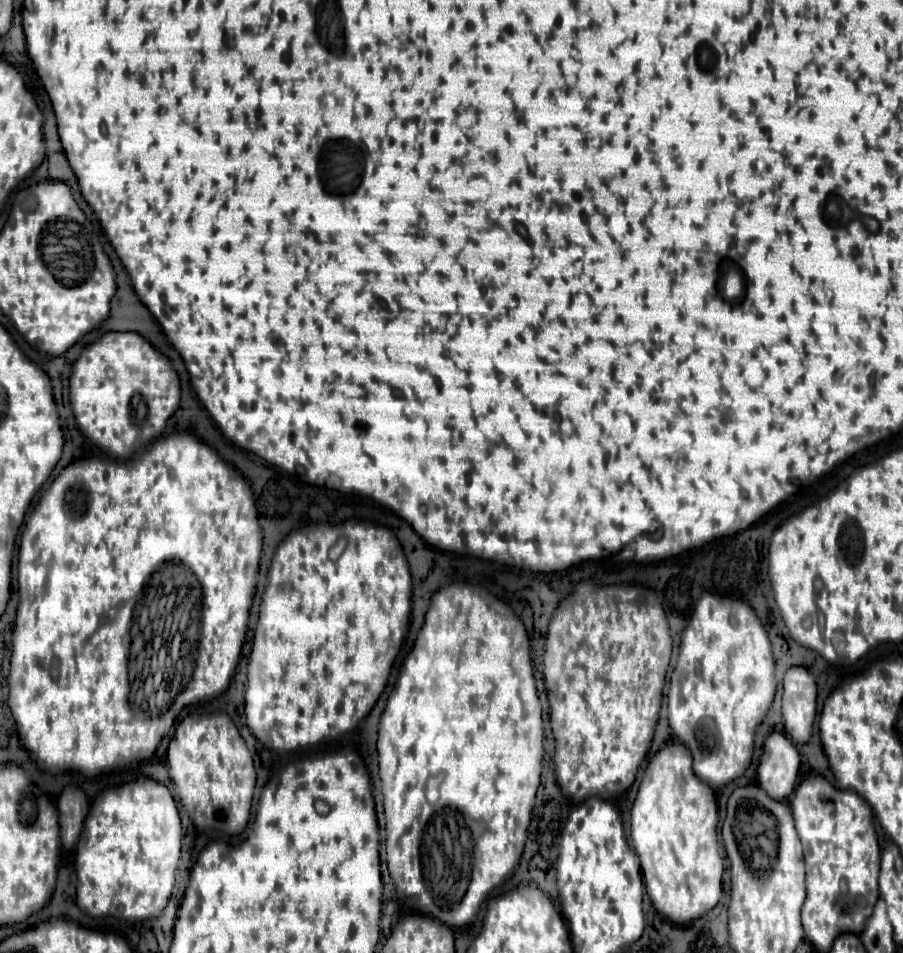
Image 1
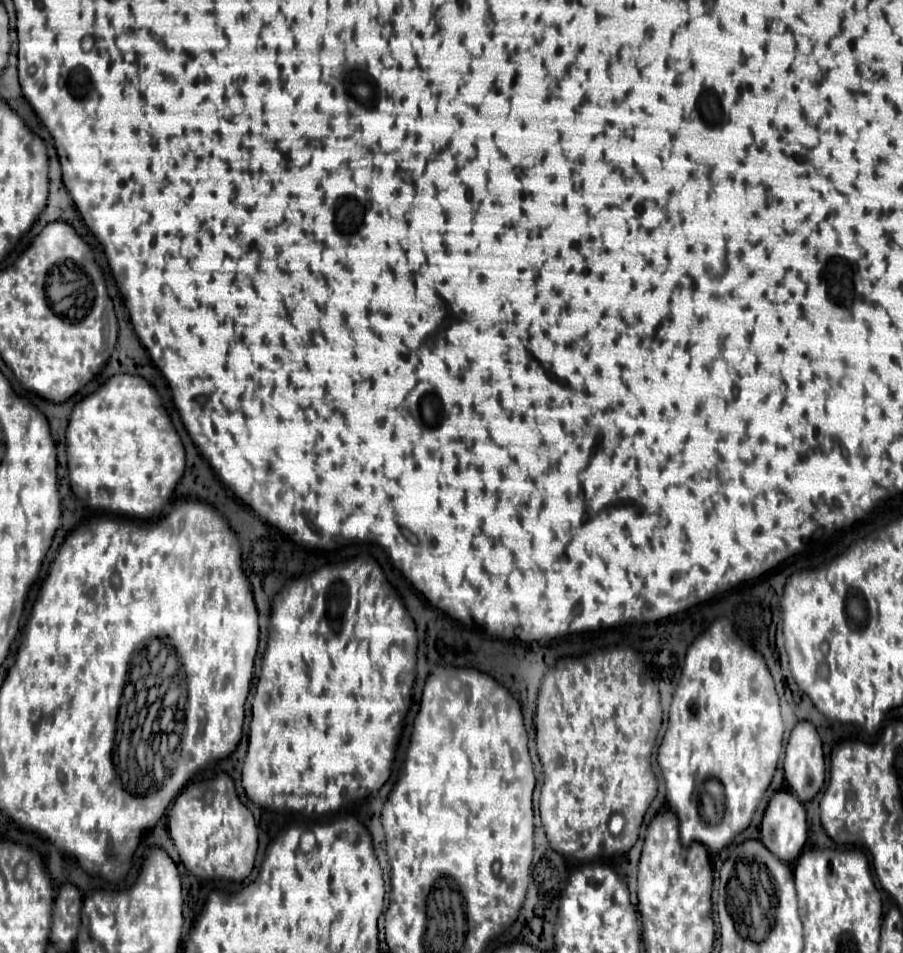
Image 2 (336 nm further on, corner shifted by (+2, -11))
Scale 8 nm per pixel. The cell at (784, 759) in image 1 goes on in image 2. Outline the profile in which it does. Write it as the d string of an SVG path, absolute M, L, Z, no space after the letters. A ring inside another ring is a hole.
M779 789L769 799L761 823L761 841L787 865L799 857L807 841L807 823L803 803L793 791Z

